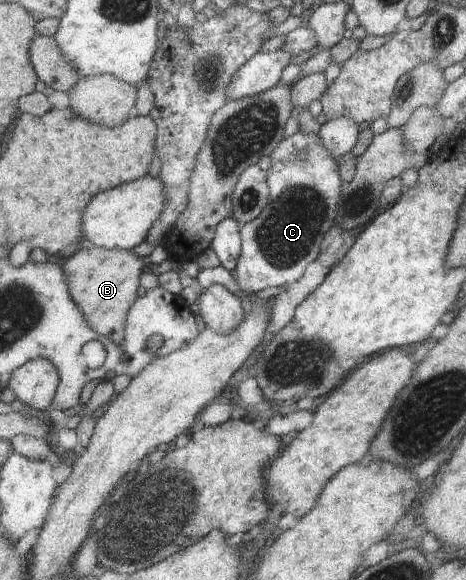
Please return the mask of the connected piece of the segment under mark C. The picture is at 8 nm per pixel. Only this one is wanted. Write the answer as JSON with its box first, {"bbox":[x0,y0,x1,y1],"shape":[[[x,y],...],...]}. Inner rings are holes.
{"bbox":[195,133,344,298],"shape":[[[292,133],[282,140],[278,149],[270,156],[271,162],[267,169],[270,199],[266,209],[250,223],[241,224],[243,250],[233,275],[220,267],[198,271],[195,278],[201,289],[205,290],[212,285],[224,285],[234,295],[246,294],[255,298],[258,291],[266,287],[288,287],[296,283],[305,274],[306,268],[317,259],[321,251],[321,242],[333,224],[337,211],[338,199],[341,197],[344,185],[338,175],[337,160],[325,147],[316,133]]]}

